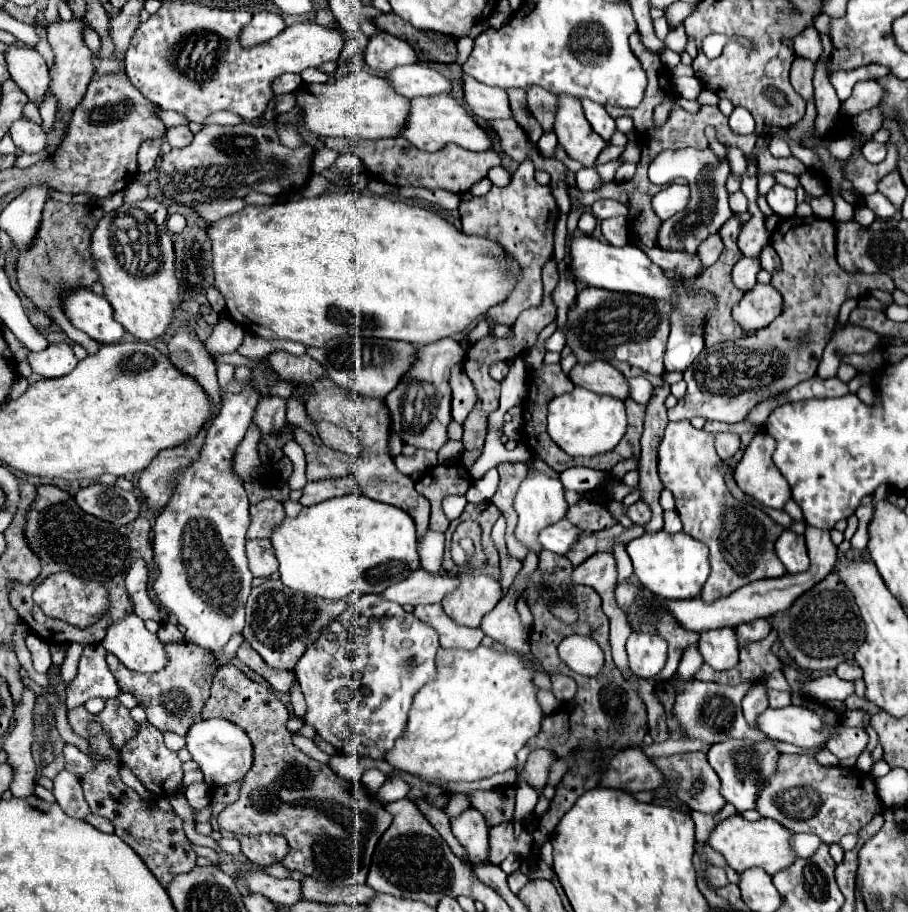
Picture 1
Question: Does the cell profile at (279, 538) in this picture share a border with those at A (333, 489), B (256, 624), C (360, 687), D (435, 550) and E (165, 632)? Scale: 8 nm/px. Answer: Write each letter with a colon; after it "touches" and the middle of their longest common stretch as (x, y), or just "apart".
A: touches (331, 498)
B: touches (316, 595)
C: touches (372, 593)
D: touches (417, 554)
E: apart

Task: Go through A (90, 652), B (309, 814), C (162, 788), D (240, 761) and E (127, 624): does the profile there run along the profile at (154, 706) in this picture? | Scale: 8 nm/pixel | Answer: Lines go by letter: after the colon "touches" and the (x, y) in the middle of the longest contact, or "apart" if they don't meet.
A: touches (112, 673)
B: touches (208, 697)
C: touches (155, 726)
D: touches (191, 725)
E: touches (141, 671)

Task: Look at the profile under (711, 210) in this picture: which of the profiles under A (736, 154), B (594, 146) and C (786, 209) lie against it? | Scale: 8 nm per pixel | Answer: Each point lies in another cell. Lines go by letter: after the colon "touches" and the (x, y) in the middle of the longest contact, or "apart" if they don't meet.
A: touches (729, 165)
B: apart
C: apart

